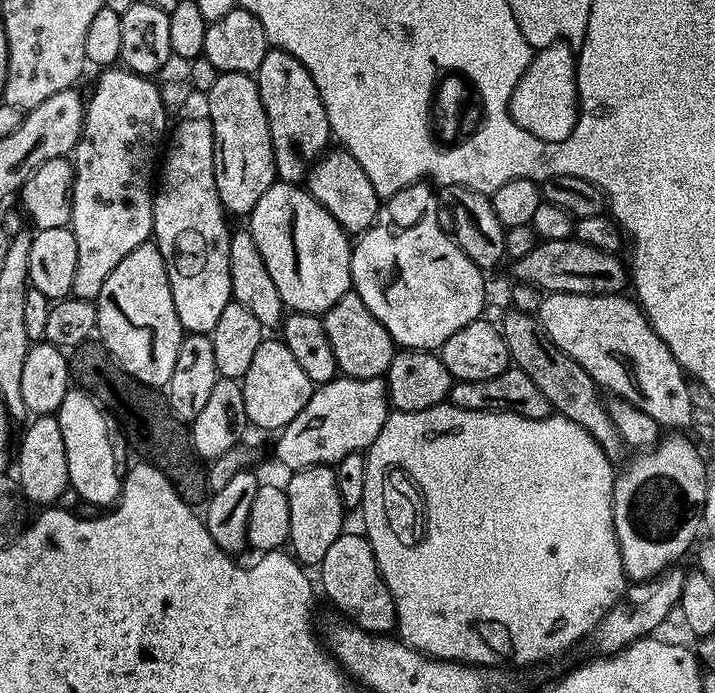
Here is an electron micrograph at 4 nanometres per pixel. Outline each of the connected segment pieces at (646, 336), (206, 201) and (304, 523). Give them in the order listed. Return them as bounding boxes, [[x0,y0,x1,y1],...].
[[538,292,692,430],[152,116,233,334],[286,466,346,566]]

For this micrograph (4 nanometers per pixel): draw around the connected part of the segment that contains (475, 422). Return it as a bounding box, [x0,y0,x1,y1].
[366,402,626,666]

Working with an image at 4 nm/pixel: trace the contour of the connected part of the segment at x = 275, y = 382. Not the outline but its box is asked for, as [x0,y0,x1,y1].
[242,338,314,430]

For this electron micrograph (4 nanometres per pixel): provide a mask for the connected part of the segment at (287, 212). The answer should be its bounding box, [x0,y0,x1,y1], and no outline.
[246,182,353,314]

